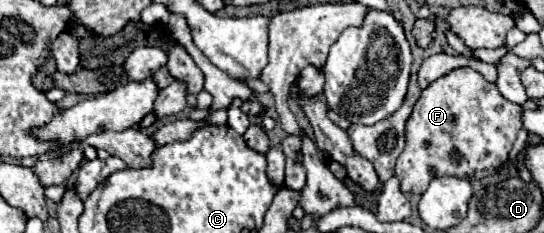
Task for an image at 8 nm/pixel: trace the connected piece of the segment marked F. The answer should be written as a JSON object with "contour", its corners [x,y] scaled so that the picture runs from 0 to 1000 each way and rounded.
{"contour":[[[849,283],[835,292],[820,326],[798,343],[776,386],[757,489],[746,515],[746,627],[728,687],[728,764],[735,764],[735,807],[743,833],[776,833],[790,773],[801,755],[842,755],[871,764],[875,738],[893,721],[915,721],[934,687],[934,652],[956,567],[956,455],[930,429],[912,361],[897,352],[882,309]]]}

